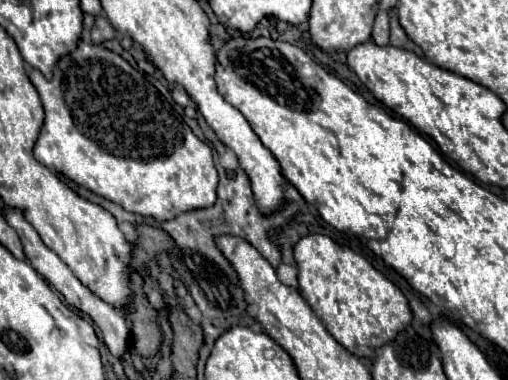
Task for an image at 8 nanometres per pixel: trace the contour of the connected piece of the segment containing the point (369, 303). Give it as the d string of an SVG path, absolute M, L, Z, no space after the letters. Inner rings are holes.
M323 234L303 236L295 248L301 296L313 308L327 332L355 356L373 356L377 346L395 338L411 322L411 310L403 292L375 270L361 254L339 246Z

